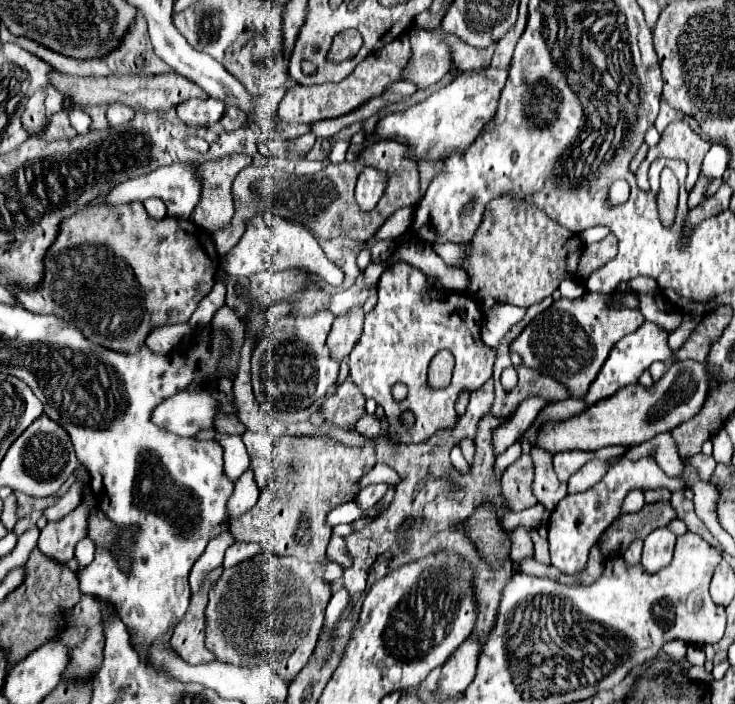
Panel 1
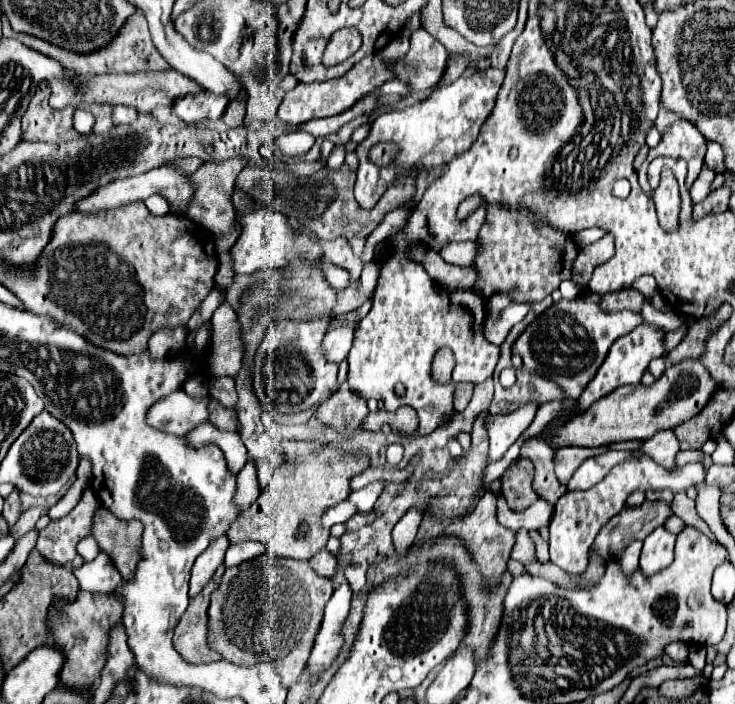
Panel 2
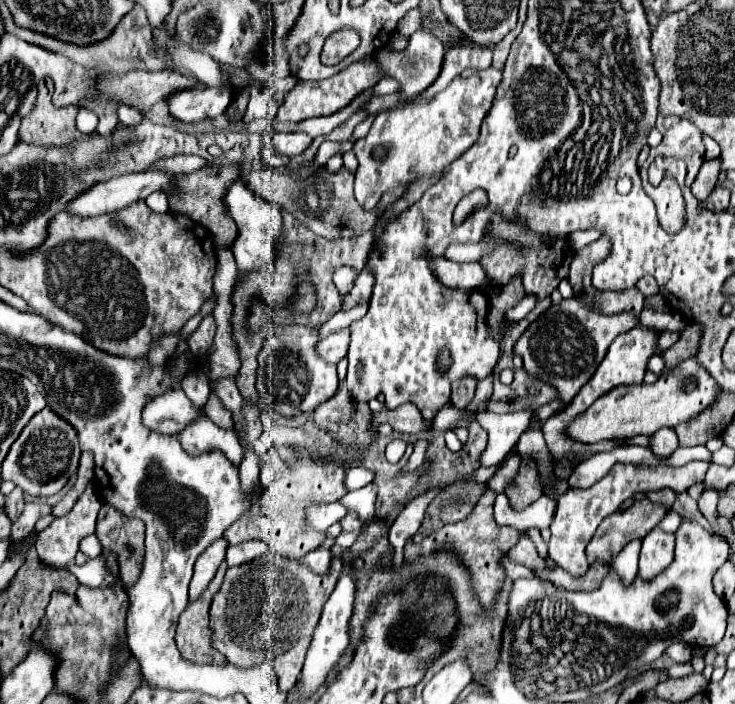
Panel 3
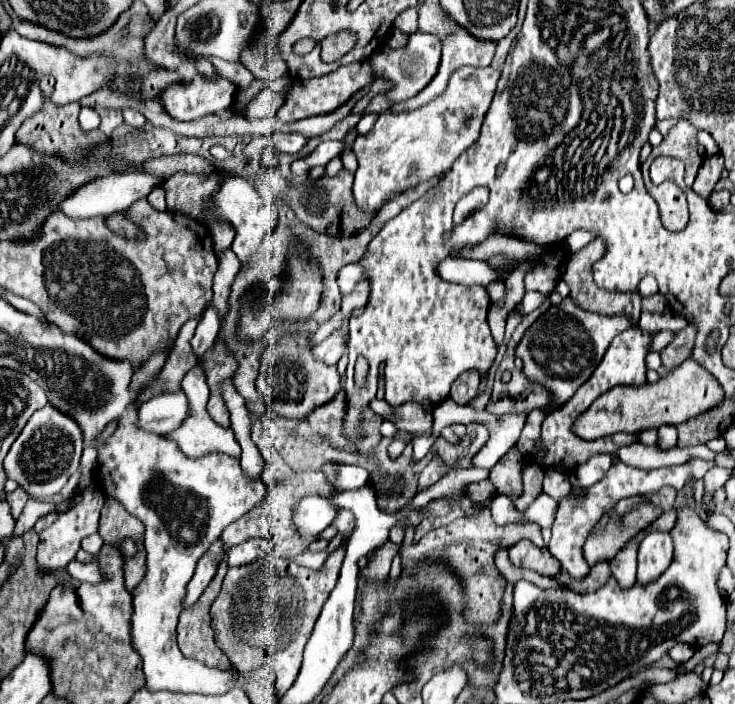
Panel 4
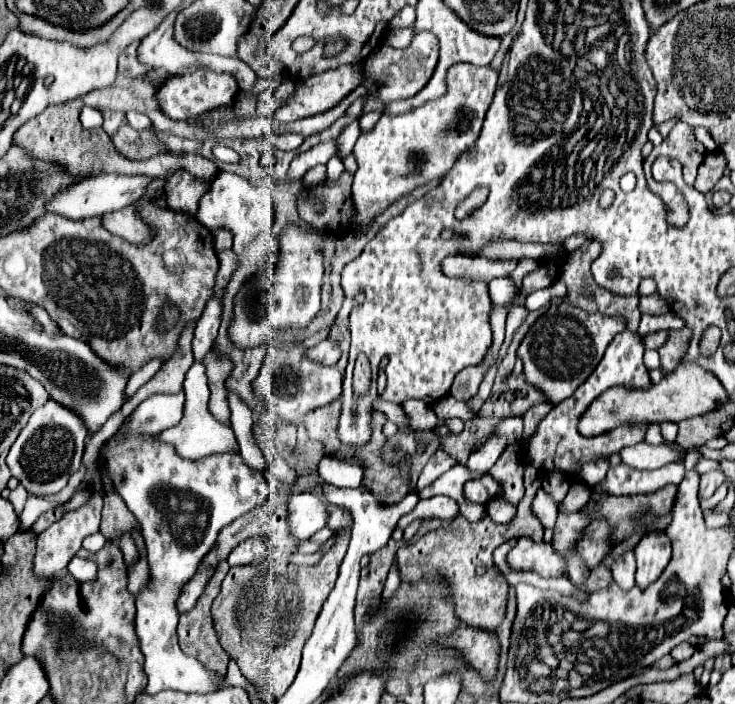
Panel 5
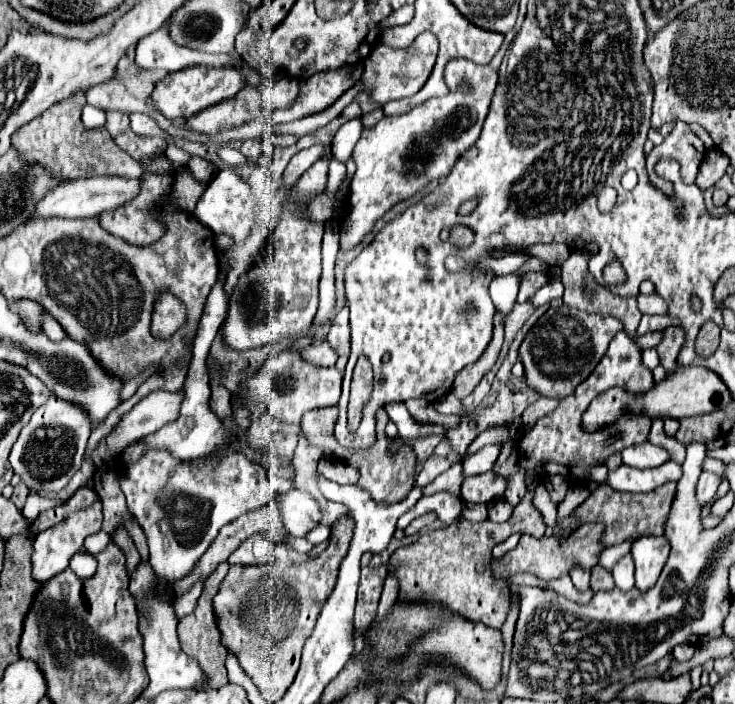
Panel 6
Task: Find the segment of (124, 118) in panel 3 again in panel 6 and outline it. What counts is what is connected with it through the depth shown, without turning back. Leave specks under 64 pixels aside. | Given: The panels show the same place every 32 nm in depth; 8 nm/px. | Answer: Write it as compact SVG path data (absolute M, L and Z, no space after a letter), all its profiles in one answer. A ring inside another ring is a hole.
M138 112L130 114L130 126L138 136L160 136L160 138L166 136L166 132L160 130L158 124L148 114L138 114Z

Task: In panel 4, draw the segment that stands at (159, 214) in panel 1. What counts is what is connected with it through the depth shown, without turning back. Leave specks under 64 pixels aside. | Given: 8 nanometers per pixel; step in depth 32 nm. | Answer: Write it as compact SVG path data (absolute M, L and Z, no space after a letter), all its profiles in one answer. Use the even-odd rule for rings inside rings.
M156 188L150 196L148 196L148 204L154 208L154 210L160 210L164 212L166 210L166 198L164 198L164 188Z

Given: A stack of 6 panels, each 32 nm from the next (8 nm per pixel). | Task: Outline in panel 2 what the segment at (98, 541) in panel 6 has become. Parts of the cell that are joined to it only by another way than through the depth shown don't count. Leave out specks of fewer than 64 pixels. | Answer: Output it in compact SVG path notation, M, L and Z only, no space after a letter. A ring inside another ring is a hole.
M86 536L86 538L76 546L76 552L78 552L78 556L80 556L84 562L90 562L92 558L96 558L96 554L100 552L100 548L98 548L98 544L96 544L96 540L94 540L92 536Z

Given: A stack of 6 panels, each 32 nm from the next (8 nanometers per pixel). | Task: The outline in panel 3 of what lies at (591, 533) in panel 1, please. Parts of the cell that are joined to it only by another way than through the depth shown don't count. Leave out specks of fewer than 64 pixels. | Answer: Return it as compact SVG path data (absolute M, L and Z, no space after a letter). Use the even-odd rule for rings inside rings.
M690 462L682 468L668 468L668 466L652 466L652 464L616 464L600 482L596 482L592 488L586 490L568 490L558 498L556 514L550 524L550 558L554 564L570 572L572 576L582 576L588 572L588 560L586 560L586 546L596 534L600 522L608 518L610 514L620 510L620 504L636 492L652 492L662 488L672 488L674 492L686 492L692 484L702 482L704 474L708 470L708 462Z

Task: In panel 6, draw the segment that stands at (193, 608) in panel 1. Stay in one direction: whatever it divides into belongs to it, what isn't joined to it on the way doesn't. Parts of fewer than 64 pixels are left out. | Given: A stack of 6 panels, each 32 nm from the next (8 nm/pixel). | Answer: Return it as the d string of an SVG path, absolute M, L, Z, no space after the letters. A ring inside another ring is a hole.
M228 562L218 564L218 568L206 578L204 592L202 592L202 596L198 598L196 610L194 610L192 614L184 616L184 618L178 622L178 638L180 638L182 650L184 650L188 656L196 658L196 660L200 662L202 670L208 672L208 676L212 678L212 682L208 682L208 686L212 686L212 688L220 688L220 686L224 686L224 684L228 682L226 666L224 666L224 662L226 662L226 650L224 650L224 646L220 644L220 632L218 632L218 628L216 628L216 620L214 620L214 612L212 612L212 598L216 596L218 586L220 586L220 582L224 580L226 574L228 574Z

